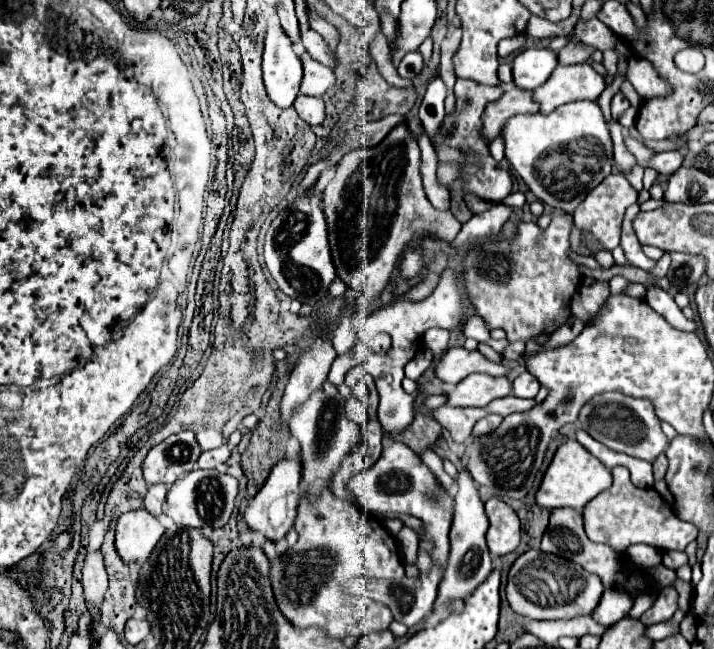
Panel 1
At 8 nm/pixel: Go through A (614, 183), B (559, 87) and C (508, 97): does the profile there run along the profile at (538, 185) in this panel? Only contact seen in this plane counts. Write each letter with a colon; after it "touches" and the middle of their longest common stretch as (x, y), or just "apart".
A: touches (591, 191)
B: touches (566, 103)
C: touches (516, 115)

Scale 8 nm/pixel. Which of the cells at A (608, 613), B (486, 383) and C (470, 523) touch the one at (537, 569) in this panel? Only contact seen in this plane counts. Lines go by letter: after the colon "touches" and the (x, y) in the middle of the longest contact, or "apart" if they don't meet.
A: touches (597, 603)
B: apart
C: apart

